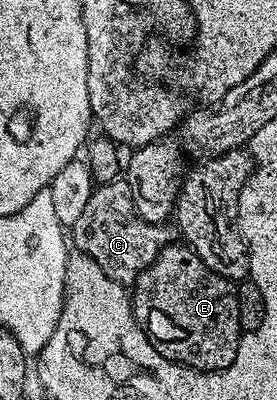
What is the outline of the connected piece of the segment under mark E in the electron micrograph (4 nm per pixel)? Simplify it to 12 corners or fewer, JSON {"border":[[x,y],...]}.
{"border":[[170,245],[131,287],[172,363],[222,371],[243,334],[234,284]]}

